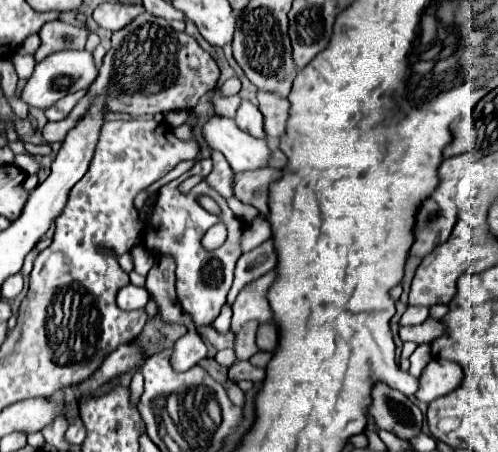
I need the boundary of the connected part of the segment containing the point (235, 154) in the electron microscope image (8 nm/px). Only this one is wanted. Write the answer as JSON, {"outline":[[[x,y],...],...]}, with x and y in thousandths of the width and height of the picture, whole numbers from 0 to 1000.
{"outline":[[[430,254],[406,281],[406,299],[422,330],[442,334],[474,383],[534,369],[542,352],[538,316],[478,285],[470,263]]]}

